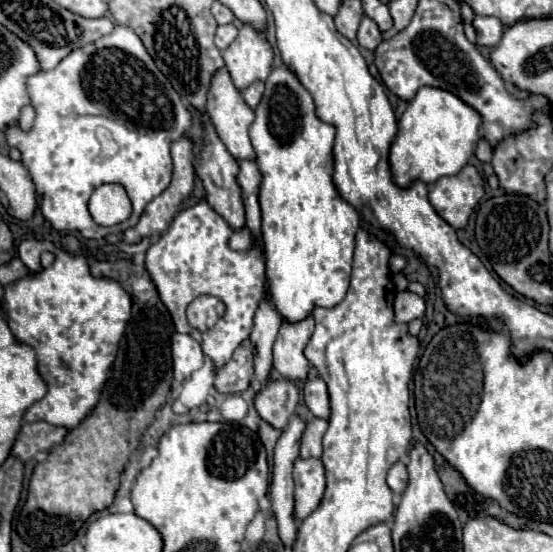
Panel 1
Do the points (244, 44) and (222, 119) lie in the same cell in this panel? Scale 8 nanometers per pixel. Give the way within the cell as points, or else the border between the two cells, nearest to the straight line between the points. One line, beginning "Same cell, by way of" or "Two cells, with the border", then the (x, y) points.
Two cells, with the border (225, 65), (227, 71), (230, 72), (230, 76), (232, 82), (234, 83), (234, 86), (238, 88), (239, 91), (241, 91)

